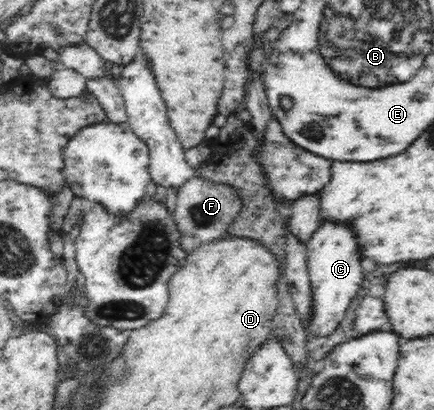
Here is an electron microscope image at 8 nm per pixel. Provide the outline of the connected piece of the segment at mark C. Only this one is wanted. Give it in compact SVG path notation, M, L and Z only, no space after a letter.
M324 221L312 233L307 242L308 276L312 282L311 301L312 315L310 321L302 323L307 339L328 337L345 318L352 298L362 288L362 256L358 246L357 235L347 223Z

